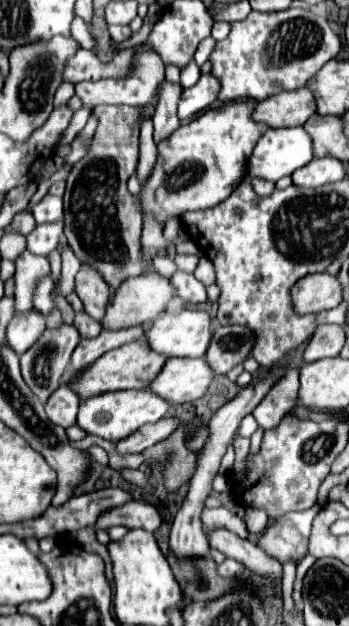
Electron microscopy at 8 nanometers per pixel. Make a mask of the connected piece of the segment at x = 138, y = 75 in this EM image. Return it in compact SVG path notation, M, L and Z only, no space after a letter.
M144 50L144 54L136 54L136 66L132 66L132 74L128 78L104 78L96 82L80 82L76 84L76 94L82 98L86 106L98 104L128 104L128 106L146 106L156 104L156 88L164 80L164 62L152 54L152 50Z

